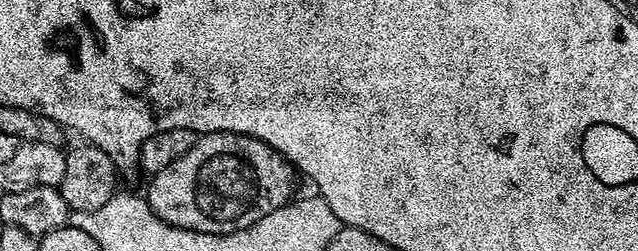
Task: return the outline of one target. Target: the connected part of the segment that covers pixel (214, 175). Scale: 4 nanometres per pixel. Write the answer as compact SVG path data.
M220 130L200 135L191 152L183 152L175 164L152 175L148 179L147 201L153 212L172 226L208 234L230 234L289 203L294 197L293 174L293 163L263 140Z

